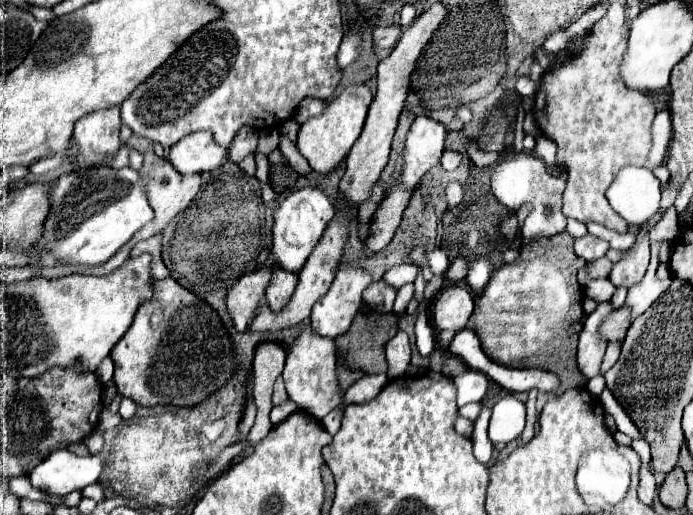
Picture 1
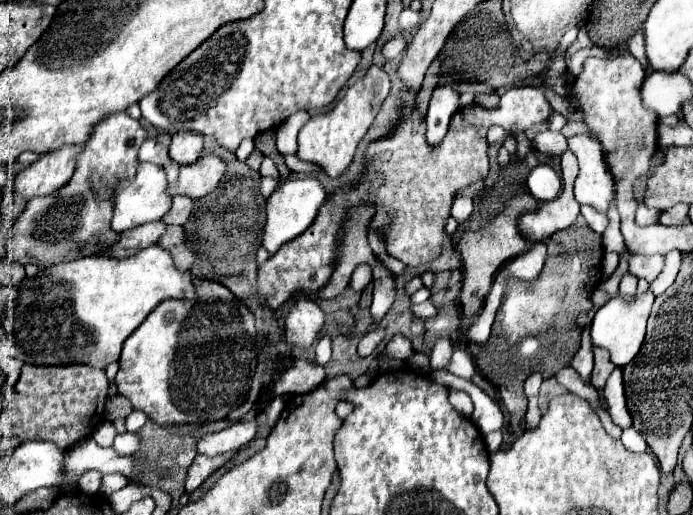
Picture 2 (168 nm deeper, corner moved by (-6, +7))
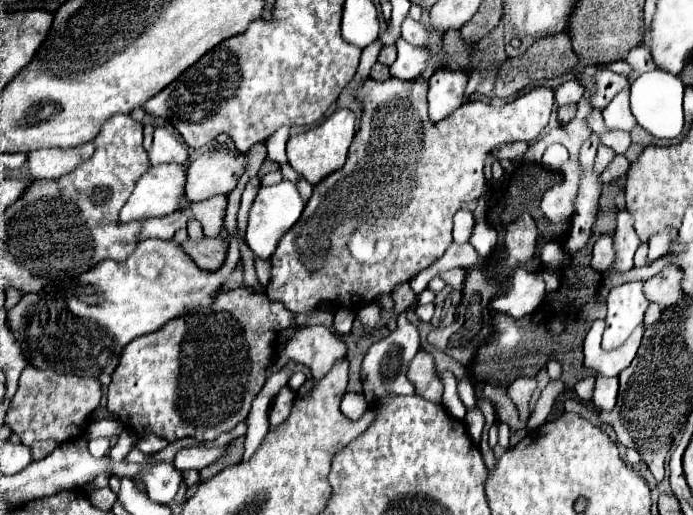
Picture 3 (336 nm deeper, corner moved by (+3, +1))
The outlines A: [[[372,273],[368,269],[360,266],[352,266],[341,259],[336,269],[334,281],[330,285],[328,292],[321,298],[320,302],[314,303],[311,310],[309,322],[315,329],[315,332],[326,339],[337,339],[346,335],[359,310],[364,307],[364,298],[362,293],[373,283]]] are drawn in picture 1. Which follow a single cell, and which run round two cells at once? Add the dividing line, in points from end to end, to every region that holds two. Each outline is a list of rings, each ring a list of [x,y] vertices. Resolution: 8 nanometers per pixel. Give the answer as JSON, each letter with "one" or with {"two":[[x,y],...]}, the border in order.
{"A":"one"}

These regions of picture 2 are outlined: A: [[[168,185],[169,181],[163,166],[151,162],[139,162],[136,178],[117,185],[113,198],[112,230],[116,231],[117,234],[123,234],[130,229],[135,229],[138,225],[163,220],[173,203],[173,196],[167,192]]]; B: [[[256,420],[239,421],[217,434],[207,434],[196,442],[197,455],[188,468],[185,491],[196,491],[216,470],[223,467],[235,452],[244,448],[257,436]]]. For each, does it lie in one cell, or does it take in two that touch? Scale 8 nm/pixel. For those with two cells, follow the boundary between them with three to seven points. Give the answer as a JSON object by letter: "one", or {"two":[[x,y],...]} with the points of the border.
{"A":"one","B":{"two":[[234,452],[230,451],[213,457],[197,454]]}}

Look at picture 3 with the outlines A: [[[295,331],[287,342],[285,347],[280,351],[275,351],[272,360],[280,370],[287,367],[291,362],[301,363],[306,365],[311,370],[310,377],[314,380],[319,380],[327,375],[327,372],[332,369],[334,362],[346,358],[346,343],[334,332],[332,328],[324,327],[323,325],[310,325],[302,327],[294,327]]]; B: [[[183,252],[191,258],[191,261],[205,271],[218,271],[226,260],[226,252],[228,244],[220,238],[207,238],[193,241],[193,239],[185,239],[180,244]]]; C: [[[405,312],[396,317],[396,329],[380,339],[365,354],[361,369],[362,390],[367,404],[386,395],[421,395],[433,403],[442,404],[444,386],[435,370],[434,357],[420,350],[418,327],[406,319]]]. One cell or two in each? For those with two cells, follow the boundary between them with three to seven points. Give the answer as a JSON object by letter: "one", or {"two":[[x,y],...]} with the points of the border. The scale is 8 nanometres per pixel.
{"A":"one","B":"one","C":{"two":[[419,349],[408,363],[405,372],[406,377],[414,385],[416,393]]}}

